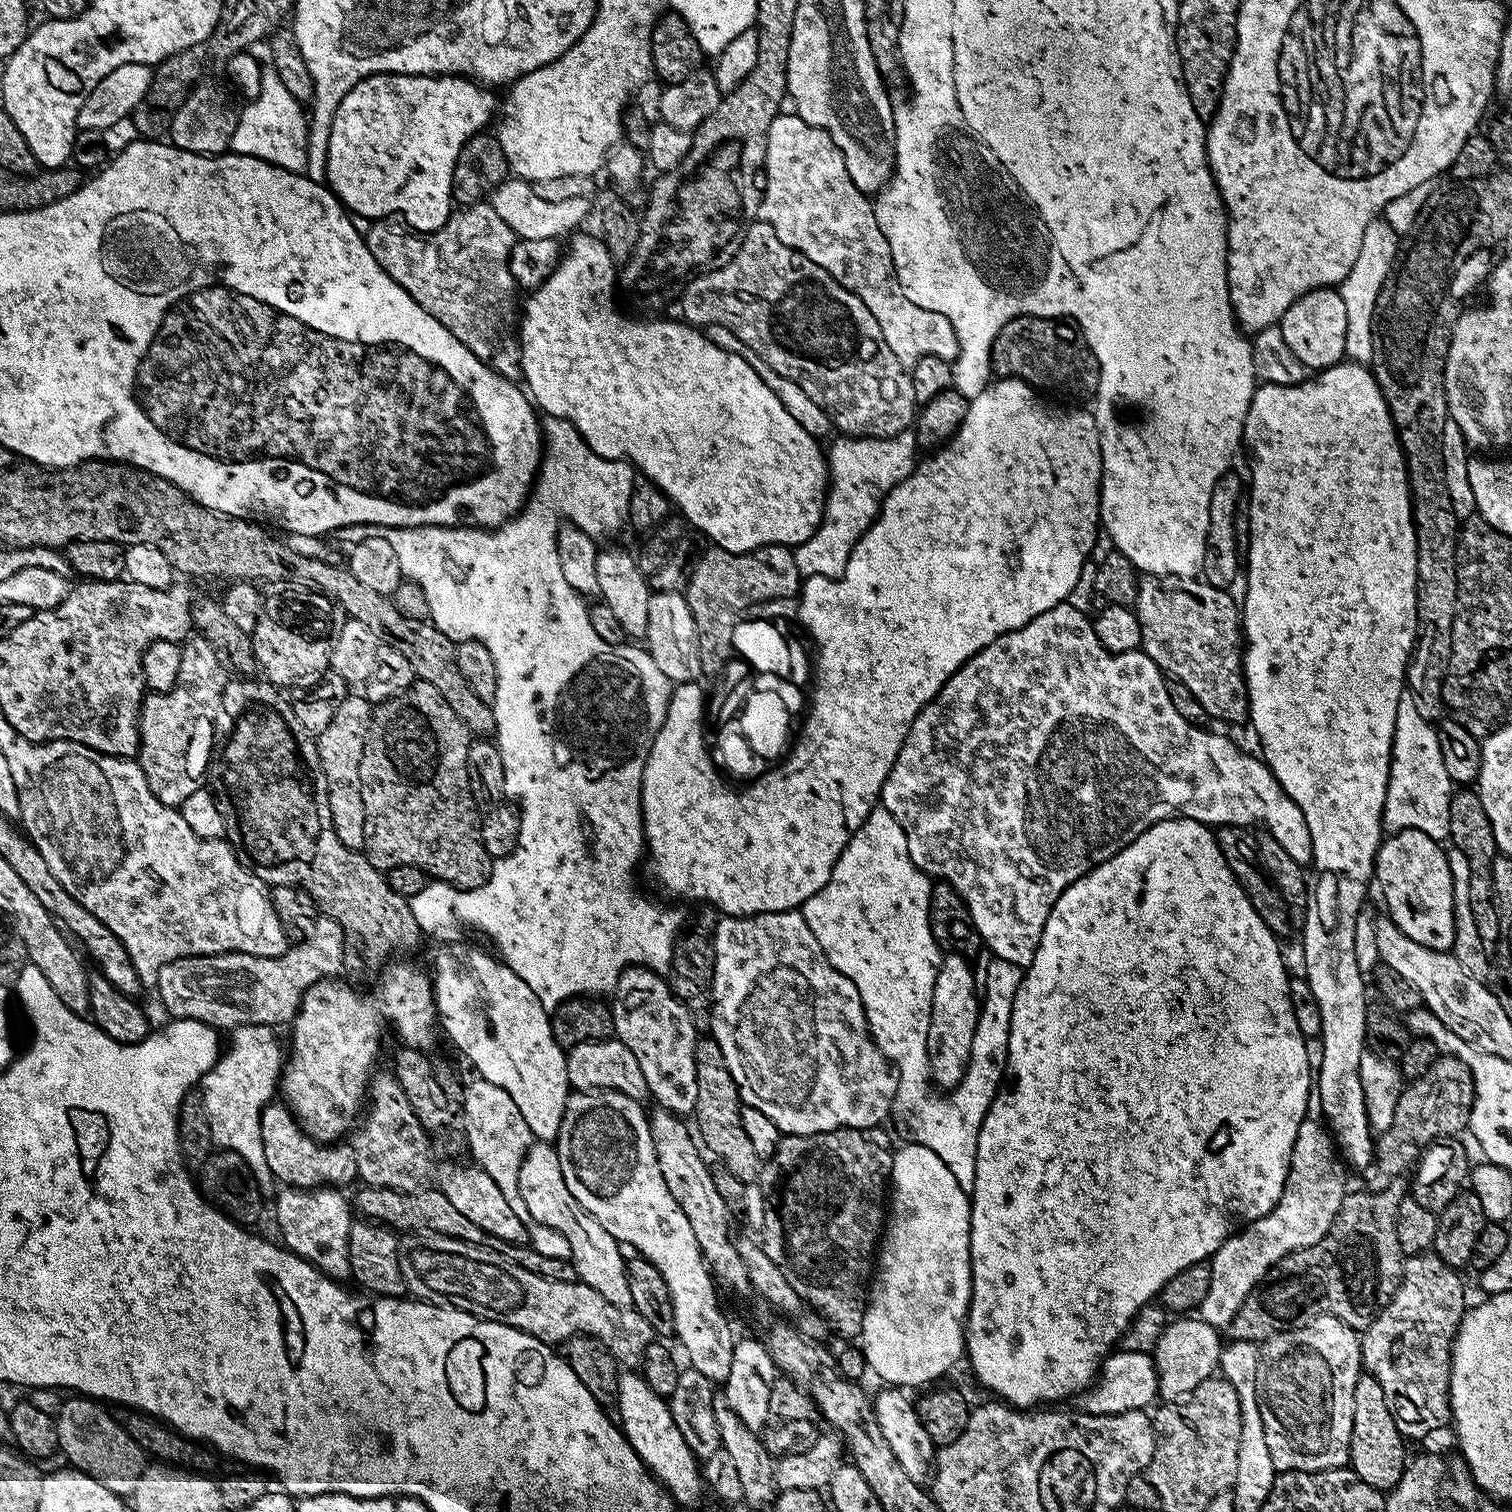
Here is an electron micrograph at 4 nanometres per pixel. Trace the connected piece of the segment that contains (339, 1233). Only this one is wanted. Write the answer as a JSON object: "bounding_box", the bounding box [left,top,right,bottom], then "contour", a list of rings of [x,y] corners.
{"bounding_box":[276,1186,354,1281],"contour":[[[332,1186],[322,1188],[290,1188],[276,1196],[276,1224],[280,1227],[279,1239],[283,1247],[289,1248],[295,1256],[300,1256],[319,1270],[328,1275],[331,1280],[347,1281],[352,1275],[350,1268],[349,1232],[354,1223],[354,1212],[350,1207],[350,1200],[343,1196],[343,1191]]]}

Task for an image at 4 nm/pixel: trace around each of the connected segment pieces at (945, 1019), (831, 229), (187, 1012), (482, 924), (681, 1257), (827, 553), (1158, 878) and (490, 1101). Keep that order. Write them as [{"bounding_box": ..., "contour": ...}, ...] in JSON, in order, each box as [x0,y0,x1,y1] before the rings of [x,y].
[{"bounding_box":[928,952,982,1090],"contour":[[[958,952],[947,953],[941,959],[934,978],[928,1031],[928,1070],[935,1087],[940,1090],[954,1089],[962,1082],[980,1018],[982,996],[978,988],[976,992],[976,976],[968,964],[971,964],[969,957]]]},{"bounding_box":[760,114,960,366],"contour":[[[779,114],[770,123],[760,216],[763,223],[778,229],[783,244],[810,258],[810,262],[818,262],[822,270],[826,270],[839,284],[846,286],[846,290],[858,294],[858,298],[866,302],[866,310],[874,314],[874,319],[882,330],[884,348],[891,356],[898,358],[901,364],[911,366],[923,356],[937,356],[949,362],[955,361],[960,351],[954,326],[950,326],[950,318],[934,310],[922,310],[922,306],[917,306],[910,302],[910,298],[906,298],[892,265],[890,242],[886,242],[886,234],[882,234],[878,226],[876,210],[869,193],[854,186],[850,170],[846,170],[844,151],[830,138],[830,134],[810,126],[801,116]]]},{"bounding_box":[154,914,346,1030],"contour":[[[320,914],[317,915],[316,921],[314,922],[314,930],[310,933],[310,938],[295,941],[295,943],[289,946],[280,956],[251,956],[245,952],[221,952],[214,956],[187,956],[186,958],[178,958],[174,962],[162,966],[162,970],[158,974],[154,985],[154,991],[160,995],[160,1000],[164,1003],[165,1010],[169,1012],[167,1015],[172,1018],[206,1022],[220,1030],[225,1030],[224,1028],[232,1030],[241,1024],[266,1024],[269,1026],[277,1026],[276,1024],[285,1023],[284,1025],[287,1025],[289,1021],[295,1017],[296,1013],[300,1011],[300,1003],[306,994],[306,990],[310,990],[310,986],[314,986],[318,981],[335,977],[337,973],[339,973],[336,971],[344,964],[344,952],[346,956],[346,945],[344,943],[344,931],[342,930],[342,926],[338,926],[338,922],[334,922],[329,916]]]},{"bounding_box":[370,420,685,1012],"contour":[[[565,420],[559,421],[558,428],[564,436],[568,436],[568,444],[560,448],[560,472],[564,477],[560,484],[548,488],[537,500],[531,499],[527,506],[515,518],[499,528],[485,530],[471,526],[457,526],[455,528],[387,528],[370,524],[370,530],[382,530],[382,538],[390,542],[394,554],[398,557],[398,566],[402,566],[402,574],[405,578],[418,582],[422,591],[426,593],[428,603],[428,614],[430,623],[446,638],[454,641],[477,640],[490,650],[494,658],[494,666],[498,669],[498,694],[494,694],[490,705],[494,718],[496,719],[496,731],[494,743],[496,749],[502,754],[502,766],[504,767],[504,794],[509,801],[518,805],[520,814],[520,833],[516,849],[509,856],[499,857],[493,863],[492,873],[488,876],[482,886],[477,888],[456,888],[452,884],[443,884],[441,880],[432,880],[419,894],[414,894],[408,901],[410,910],[414,914],[414,922],[418,922],[421,933],[425,937],[433,936],[436,940],[444,940],[451,932],[459,928],[477,928],[484,936],[489,936],[496,943],[499,959],[507,964],[530,990],[542,1002],[542,1006],[549,1012],[553,1012],[564,1000],[573,998],[600,998],[605,994],[611,994],[616,989],[616,983],[627,968],[639,966],[648,968],[651,972],[667,973],[672,966],[672,951],[676,941],[676,933],[680,925],[684,923],[685,913],[676,908],[667,908],[664,904],[655,904],[648,896],[643,896],[636,889],[636,867],[641,867],[642,857],[646,852],[646,841],[644,838],[644,815],[640,809],[640,791],[642,790],[642,774],[646,766],[648,751],[652,748],[654,738],[666,718],[668,703],[672,697],[673,683],[662,674],[662,670],[655,665],[653,656],[645,647],[630,646],[630,644],[607,644],[598,638],[594,626],[590,626],[588,617],[589,605],[585,597],[581,596],[566,582],[559,566],[558,550],[556,549],[557,529],[544,521],[556,508],[559,500],[568,500],[564,512],[571,523],[581,529],[589,537],[600,540],[602,536],[610,536],[616,533],[622,526],[625,527],[628,518],[630,504],[630,490],[635,482],[638,472],[629,461],[623,459],[604,459],[594,454],[589,444],[581,438],[578,430],[572,423]]]},{"bounding_box":[554,1090,711,1286],"contour":[[[589,1090],[587,1092],[573,1091],[568,1097],[568,1109],[564,1111],[564,1120],[560,1124],[560,1133],[556,1135],[554,1147],[558,1158],[560,1159],[560,1169],[564,1175],[564,1180],[568,1184],[570,1194],[574,1194],[574,1198],[578,1198],[578,1202],[585,1208],[596,1221],[609,1232],[621,1245],[636,1248],[639,1255],[645,1256],[651,1264],[659,1270],[663,1278],[666,1279],[667,1286],[672,1284],[672,1276],[709,1276],[711,1273],[704,1261],[698,1246],[698,1238],[694,1238],[694,1230],[690,1227],[690,1221],[686,1219],[686,1214],[682,1214],[682,1206],[678,1206],[678,1202],[674,1202],[670,1190],[666,1190],[666,1181],[662,1178],[662,1170],[658,1170],[658,1158],[654,1154],[654,1142],[650,1138],[650,1130],[648,1129],[648,1117],[641,1101],[626,1098],[626,1094],[618,1094],[617,1092],[605,1092],[603,1090]]]},{"bounding_box":[794,428,918,580],"contour":[[[912,428],[902,430],[896,436],[840,434],[835,438],[837,440],[826,448],[829,485],[824,497],[824,516],[814,534],[794,548],[794,562],[798,562],[798,570],[804,578],[825,576],[835,580],[844,573],[854,546],[876,520],[880,503],[895,484],[914,471],[918,463],[916,433]]]},{"bounding_box":[964,818,1314,1410],"contour":[[[1171,818],[1171,819],[1169,819],[1169,820],[1159,820],[1159,821],[1157,821],[1157,823],[1156,823],[1156,824],[1153,824],[1153,825],[1152,825],[1152,827],[1151,827],[1151,828],[1147,828],[1147,829],[1145,829],[1145,831],[1144,831],[1144,832],[1142,832],[1142,833],[1140,833],[1140,835],[1138,835],[1138,836],[1134,836],[1134,837],[1132,837],[1132,839],[1131,839],[1131,840],[1129,840],[1129,841],[1128,841],[1128,843],[1127,843],[1127,844],[1125,844],[1125,845],[1123,845],[1123,847],[1121,847],[1121,849],[1120,849],[1120,851],[1118,851],[1118,852],[1116,852],[1116,853],[1115,853],[1115,854],[1114,854],[1114,855],[1113,855],[1113,856],[1111,856],[1111,858],[1109,858],[1109,859],[1108,859],[1108,860],[1106,860],[1106,861],[1103,861],[1103,862],[1101,862],[1101,863],[1100,863],[1100,864],[1097,864],[1097,865],[1096,865],[1096,867],[1094,867],[1094,868],[1091,868],[1091,869],[1089,869],[1089,871],[1088,871],[1088,872],[1087,872],[1087,873],[1085,873],[1085,875],[1084,875],[1084,876],[1079,876],[1079,878],[1077,878],[1077,879],[1076,879],[1076,880],[1075,880],[1075,881],[1073,881],[1073,883],[1072,883],[1072,884],[1071,884],[1071,885],[1069,885],[1069,887],[1068,887],[1068,888],[1065,888],[1065,890],[1064,890],[1064,892],[1063,892],[1063,893],[1061,893],[1061,894],[1060,894],[1060,896],[1059,896],[1059,897],[1058,897],[1058,898],[1057,898],[1057,900],[1056,900],[1056,901],[1055,901],[1055,902],[1054,902],[1054,906],[1053,906],[1053,907],[1052,907],[1052,909],[1051,909],[1051,910],[1050,910],[1050,914],[1049,914],[1049,915],[1048,915],[1048,917],[1047,917],[1047,918],[1046,918],[1046,922],[1045,922],[1045,923],[1044,923],[1044,929],[1043,929],[1043,930],[1042,930],[1042,938],[1041,938],[1041,939],[1040,939],[1040,941],[1039,941],[1039,942],[1038,942],[1038,946],[1037,946],[1037,947],[1036,947],[1036,953],[1035,953],[1035,954],[1034,954],[1034,962],[1033,962],[1033,963],[1032,963],[1032,965],[1031,965],[1031,966],[1029,966],[1029,967],[1028,967],[1028,968],[1027,968],[1027,969],[1026,969],[1026,971],[1025,971],[1025,973],[1024,973],[1024,980],[1023,980],[1023,981],[1022,981],[1022,983],[1020,983],[1020,985],[1019,985],[1019,986],[1018,986],[1018,992],[1017,992],[1017,994],[1016,994],[1016,997],[1015,997],[1015,998],[1014,998],[1014,1006],[1013,1006],[1013,1007],[1012,1007],[1012,1017],[1011,1017],[1011,1018],[1010,1018],[1010,1030],[1009,1030],[1009,1042],[1008,1042],[1008,1061],[1007,1061],[1007,1062],[1006,1062],[1006,1064],[1005,1064],[1005,1070],[1004,1070],[1004,1083],[1003,1083],[1003,1084],[1001,1084],[1001,1085],[1000,1085],[1000,1089],[998,1089],[998,1090],[997,1090],[997,1092],[996,1092],[996,1097],[995,1097],[995,1098],[994,1098],[994,1102],[993,1102],[993,1103],[992,1103],[992,1105],[991,1105],[991,1106],[990,1106],[990,1110],[989,1110],[989,1111],[988,1111],[988,1113],[987,1113],[987,1114],[986,1114],[986,1118],[985,1118],[985,1119],[984,1119],[984,1121],[983,1121],[983,1122],[982,1122],[982,1126],[981,1126],[981,1127],[980,1127],[980,1129],[979,1129],[979,1130],[978,1130],[978,1150],[977,1150],[977,1151],[976,1151],[976,1181],[975,1181],[975,1182],[974,1182],[974,1186],[973,1186],[973,1187],[972,1187],[972,1188],[971,1188],[971,1189],[970,1189],[970,1205],[971,1205],[971,1210],[972,1210],[972,1225],[971,1225],[971,1226],[970,1226],[970,1254],[971,1254],[971,1255],[972,1255],[972,1301],[971,1301],[971,1302],[970,1302],[970,1306],[969,1306],[969,1307],[968,1307],[968,1319],[967,1319],[967,1321],[966,1321],[966,1327],[965,1327],[965,1330],[964,1330],[964,1343],[965,1343],[965,1345],[966,1345],[966,1364],[967,1364],[967,1360],[968,1360],[968,1364],[969,1364],[969,1366],[970,1366],[970,1367],[972,1367],[972,1372],[973,1372],[973,1374],[974,1374],[974,1375],[976,1375],[976,1380],[977,1380],[977,1382],[978,1382],[978,1383],[980,1383],[980,1384],[981,1384],[981,1386],[982,1386],[982,1387],[984,1387],[984,1388],[989,1388],[989,1390],[990,1390],[990,1391],[992,1391],[992,1392],[993,1392],[993,1394],[994,1394],[994,1395],[996,1395],[996,1396],[993,1396],[993,1397],[996,1397],[996,1398],[999,1398],[999,1399],[1000,1399],[1000,1400],[1001,1400],[1001,1401],[1003,1401],[1003,1403],[1005,1403],[1005,1404],[1007,1404],[1007,1405],[1009,1405],[1009,1406],[1011,1406],[1011,1407],[1013,1407],[1013,1408],[1015,1408],[1015,1409],[1017,1409],[1017,1410],[1032,1410],[1032,1409],[1035,1409],[1035,1408],[1036,1408],[1036,1407],[1037,1407],[1037,1405],[1039,1405],[1039,1404],[1036,1404],[1036,1403],[1038,1403],[1038,1402],[1039,1402],[1039,1400],[1064,1400],[1064,1399],[1066,1399],[1066,1398],[1067,1398],[1067,1396],[1072,1396],[1072,1395],[1074,1395],[1074,1394],[1075,1394],[1075,1392],[1076,1392],[1076,1394],[1075,1394],[1075,1396],[1076,1396],[1076,1395],[1077,1395],[1077,1394],[1080,1394],[1080,1393],[1083,1393],[1083,1392],[1084,1392],[1084,1391],[1085,1391],[1085,1389],[1087,1389],[1087,1388],[1088,1388],[1088,1387],[1089,1387],[1089,1385],[1091,1385],[1091,1384],[1092,1384],[1092,1383],[1093,1383],[1093,1381],[1094,1381],[1094,1380],[1095,1380],[1095,1379],[1096,1379],[1096,1377],[1097,1377],[1097,1373],[1098,1373],[1098,1372],[1099,1372],[1099,1370],[1100,1370],[1100,1368],[1101,1368],[1101,1361],[1102,1361],[1102,1360],[1104,1360],[1104,1358],[1105,1358],[1105,1357],[1106,1357],[1106,1356],[1108,1356],[1108,1355],[1109,1355],[1109,1353],[1111,1353],[1111,1352],[1112,1352],[1112,1351],[1113,1351],[1113,1348],[1114,1348],[1114,1345],[1115,1345],[1115,1344],[1116,1344],[1116,1343],[1117,1343],[1117,1341],[1119,1341],[1119,1338],[1120,1338],[1120,1336],[1121,1336],[1121,1335],[1122,1335],[1122,1334],[1123,1334],[1123,1333],[1124,1333],[1124,1332],[1125,1332],[1125,1330],[1126,1330],[1126,1329],[1128,1329],[1128,1323],[1129,1323],[1129,1322],[1131,1322],[1131,1321],[1132,1321],[1132,1320],[1133,1320],[1133,1318],[1134,1318],[1134,1317],[1136,1317],[1136,1315],[1137,1315],[1137,1314],[1138,1314],[1138,1310],[1139,1310],[1139,1309],[1140,1309],[1140,1308],[1142,1308],[1142,1307],[1144,1307],[1144,1305],[1145,1305],[1145,1304],[1151,1304],[1151,1303],[1153,1303],[1153,1301],[1155,1301],[1155,1300],[1156,1300],[1156,1299],[1157,1299],[1157,1297],[1159,1297],[1159,1294],[1160,1294],[1160,1291],[1161,1291],[1161,1290],[1162,1290],[1162,1286],[1166,1286],[1166,1282],[1170,1282],[1170,1278],[1174,1278],[1174,1274],[1178,1274],[1178,1273],[1179,1273],[1179,1272],[1181,1272],[1181,1271],[1182,1271],[1182,1270],[1186,1270],[1186,1266],[1190,1266],[1190,1265],[1191,1265],[1191,1264],[1198,1264],[1198,1263],[1201,1263],[1201,1262],[1204,1262],[1204,1261],[1207,1261],[1207,1260],[1208,1260],[1208,1259],[1209,1259],[1209,1257],[1211,1257],[1211,1255],[1212,1255],[1212,1253],[1214,1253],[1214,1252],[1216,1252],[1216,1251],[1218,1251],[1218,1250],[1219,1250],[1219,1248],[1220,1248],[1220,1247],[1222,1247],[1222,1245],[1223,1245],[1223,1244],[1224,1244],[1224,1241],[1225,1241],[1225,1240],[1227,1240],[1227,1239],[1228,1239],[1228,1237],[1229,1237],[1229,1236],[1231,1236],[1231,1235],[1233,1235],[1233,1233],[1235,1233],[1235,1232],[1236,1232],[1236,1231],[1237,1231],[1237,1230],[1239,1230],[1239,1229],[1241,1229],[1241,1228],[1243,1228],[1243,1227],[1245,1227],[1245,1226],[1247,1226],[1247,1225],[1249,1225],[1249,1224],[1251,1224],[1251,1223],[1252,1223],[1252,1221],[1253,1221],[1253,1220],[1257,1220],[1257,1219],[1258,1219],[1258,1218],[1262,1218],[1262,1217],[1263,1217],[1263,1216],[1264,1216],[1264,1215],[1265,1215],[1265,1214],[1267,1214],[1267,1212],[1268,1212],[1268,1211],[1270,1211],[1270,1210],[1271,1210],[1271,1208],[1273,1208],[1273,1207],[1274,1207],[1274,1205],[1275,1205],[1275,1204],[1277,1204],[1277,1203],[1278,1203],[1278,1202],[1279,1202],[1279,1200],[1280,1200],[1280,1195],[1281,1195],[1281,1194],[1282,1194],[1282,1193],[1284,1193],[1284,1183],[1285,1183],[1285,1182],[1286,1182],[1286,1174],[1287,1174],[1287,1173],[1288,1173],[1288,1167],[1289,1167],[1289,1166],[1290,1166],[1290,1154],[1291,1154],[1291,1153],[1292,1153],[1292,1147],[1293,1147],[1293,1146],[1294,1146],[1294,1138],[1298,1138],[1298,1126],[1299,1126],[1299,1125],[1300,1125],[1300,1123],[1302,1123],[1302,1122],[1303,1122],[1303,1120],[1305,1120],[1305,1118],[1306,1118],[1306,1117],[1307,1117],[1307,1116],[1308,1116],[1308,1115],[1309,1115],[1309,1112],[1308,1112],[1308,1096],[1309,1096],[1309,1100],[1310,1100],[1310,1093],[1311,1093],[1311,1092],[1312,1092],[1312,1091],[1313,1091],[1313,1088],[1314,1088],[1314,1064],[1313,1064],[1313,1061],[1312,1061],[1312,1064],[1311,1064],[1311,1062],[1310,1062],[1310,1061],[1308,1061],[1308,1048],[1307,1048],[1307,1046],[1306,1046],[1306,1045],[1304,1045],[1304,1044],[1307,1044],[1307,1043],[1306,1043],[1306,1038],[1305,1038],[1305,1037],[1304,1037],[1304,1035],[1303,1035],[1303,1034],[1301,1034],[1301,1032],[1300,1032],[1300,1031],[1299,1031],[1299,1030],[1298,1030],[1298,1022],[1294,1022],[1294,1010],[1293,1010],[1293,1009],[1292,1009],[1292,1003],[1291,1003],[1291,1002],[1290,1002],[1290,998],[1289,998],[1289,997],[1288,997],[1288,981],[1289,981],[1289,979],[1290,979],[1290,972],[1287,972],[1287,970],[1286,970],[1286,969],[1284,969],[1284,956],[1283,956],[1283,954],[1282,954],[1282,953],[1280,953],[1280,944],[1279,944],[1279,942],[1278,942],[1278,941],[1276,941],[1276,940],[1279,940],[1279,939],[1278,939],[1278,936],[1277,936],[1277,933],[1274,933],[1274,932],[1272,932],[1272,931],[1271,931],[1271,930],[1269,930],[1269,929],[1268,929],[1268,927],[1267,927],[1267,926],[1266,926],[1266,922],[1262,922],[1262,918],[1261,918],[1261,917],[1260,917],[1260,915],[1259,915],[1259,914],[1257,914],[1257,913],[1256,913],[1256,911],[1255,911],[1255,910],[1254,910],[1254,906],[1250,906],[1250,898],[1249,898],[1249,897],[1248,897],[1248,896],[1247,896],[1247,895],[1246,895],[1246,893],[1244,893],[1244,892],[1242,892],[1242,891],[1241,891],[1241,890],[1240,890],[1240,884],[1239,884],[1239,882],[1237,882],[1237,881],[1236,881],[1236,875],[1234,875],[1234,874],[1233,874],[1233,872],[1232,872],[1232,871],[1231,871],[1231,870],[1230,870],[1230,866],[1229,866],[1229,865],[1228,865],[1228,863],[1227,863],[1227,862],[1226,862],[1226,858],[1222,858],[1222,850],[1221,850],[1221,849],[1220,849],[1220,847],[1219,847],[1219,846],[1218,846],[1218,842],[1217,842],[1217,841],[1216,841],[1216,834],[1215,834],[1215,831],[1213,831],[1213,829],[1212,829],[1212,828],[1211,828],[1211,827],[1209,827],[1209,825],[1207,825],[1207,824],[1203,824],[1203,823],[1202,823],[1202,822],[1198,822],[1198,821],[1197,821],[1197,820],[1185,820],[1185,819],[1183,819],[1183,818]]]},{"bounding_box":[463,1078,534,1221],"contour":[[[472,1078],[464,1084],[464,1130],[463,1135],[468,1136],[468,1148],[472,1151],[475,1163],[494,1182],[498,1182],[498,1190],[510,1202],[514,1214],[518,1218],[527,1221],[529,1219],[526,1210],[526,1202],[522,1202],[518,1190],[518,1174],[520,1163],[525,1154],[534,1143],[534,1137],[530,1126],[526,1126],[526,1118],[522,1118],[522,1110],[514,1106],[514,1098],[502,1090],[502,1086],[494,1086],[494,1082],[486,1082],[479,1078]]]}]

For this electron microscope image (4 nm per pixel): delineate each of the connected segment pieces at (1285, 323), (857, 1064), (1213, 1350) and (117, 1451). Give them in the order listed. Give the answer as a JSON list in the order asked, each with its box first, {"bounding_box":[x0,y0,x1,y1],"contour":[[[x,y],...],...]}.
[{"bounding_box":[1278,287,1346,370],"contour":[[[1335,287],[1316,288],[1298,298],[1294,306],[1286,310],[1278,327],[1282,330],[1282,338],[1286,338],[1286,346],[1290,346],[1290,354],[1310,370],[1323,370],[1345,359],[1346,302],[1342,302]]]},{"bounding_box":[710,910,898,1136],"contour":[[[789,910],[786,912],[759,912],[757,916],[724,916],[716,921],[716,933],[712,939],[714,946],[714,970],[712,971],[712,1003],[710,1005],[710,1036],[718,1042],[718,1046],[722,1046],[722,1058],[726,1058],[726,1066],[730,1070],[730,1074],[734,1078],[734,1082],[740,1088],[740,1099],[747,1107],[762,1110],[762,1114],[766,1114],[766,1118],[770,1118],[770,1122],[774,1122],[774,1126],[780,1128],[781,1133],[789,1136],[809,1136],[810,1134],[818,1134],[819,1132],[829,1132],[830,1130],[838,1130],[839,1128],[874,1128],[883,1125],[884,1119],[890,1116],[892,1112],[892,1103],[896,1097],[896,1086],[898,1077],[896,1070],[884,1055],[882,1050],[878,1050],[878,1046],[872,1040],[872,1034],[868,1030],[868,1019],[864,1013],[862,1006],[862,998],[858,994],[858,990],[854,986],[854,982],[850,982],[850,978],[846,978],[838,970],[834,970],[827,964],[824,957],[822,946],[818,942],[818,938],[814,938],[814,934],[810,930],[810,926],[806,926],[806,918],[803,911]]]},{"bounding_box":[1154,1318,1221,1402],"contour":[[[1176,1318],[1167,1325],[1154,1349],[1159,1399],[1176,1402],[1187,1397],[1202,1382],[1213,1379],[1220,1367],[1221,1333],[1199,1318]]]},{"bounding_box":[56,1398,146,1497],"contour":[[[68,1398],[60,1404],[56,1418],[60,1452],[73,1469],[93,1476],[115,1496],[131,1497],[138,1478],[146,1467],[146,1453],[130,1438],[127,1428],[119,1419],[111,1420],[101,1405],[91,1398]]]}]

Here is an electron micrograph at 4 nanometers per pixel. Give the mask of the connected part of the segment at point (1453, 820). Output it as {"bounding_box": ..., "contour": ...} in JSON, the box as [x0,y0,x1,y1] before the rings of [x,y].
{"bounding_box":[1448,786,1502,949],"contour":[[[1464,786],[1453,791],[1448,840],[1451,847],[1462,850],[1462,854],[1466,854],[1466,862],[1470,862],[1470,911],[1474,914],[1474,927],[1478,930],[1478,938],[1482,940],[1484,949],[1495,949],[1502,940],[1496,899],[1492,896],[1492,863],[1498,849],[1494,842],[1490,818],[1486,818],[1486,810],[1482,810],[1480,794],[1471,787]]]}

